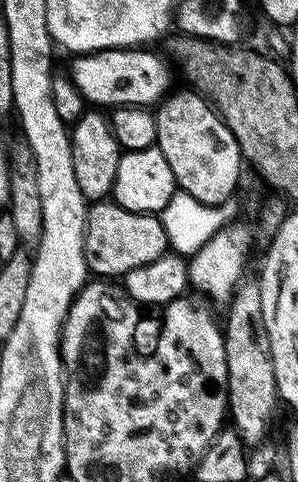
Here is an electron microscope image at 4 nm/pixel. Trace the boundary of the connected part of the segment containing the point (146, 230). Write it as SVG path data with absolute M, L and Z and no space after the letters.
M94 202L86 213L86 233L84 234L84 258L86 267L98 278L122 278L127 272L136 270L136 266L148 266L156 258L167 255L168 245L164 226L157 215L149 212L124 210L117 202Z

